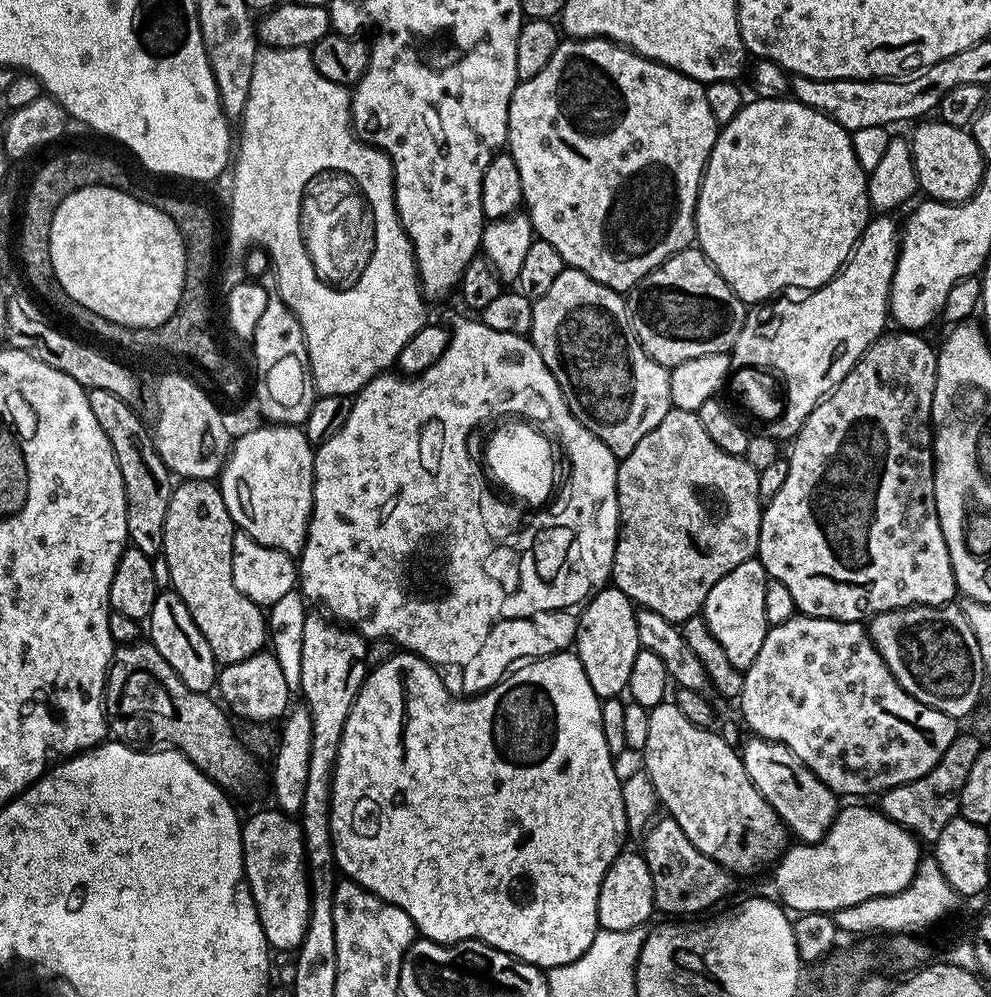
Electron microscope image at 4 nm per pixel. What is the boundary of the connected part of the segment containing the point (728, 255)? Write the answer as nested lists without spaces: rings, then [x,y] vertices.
[[[752,98],[745,103],[744,107],[740,109],[732,121],[723,125],[717,131],[716,141],[710,150],[710,158],[708,164],[704,168],[704,177],[700,183],[700,193],[698,194],[698,202],[696,203],[696,238],[695,243],[706,254],[706,258],[714,266],[714,270],[718,270],[718,274],[722,274],[722,278],[726,278],[726,282],[730,286],[730,290],[734,290],[734,294],[738,294],[738,298],[743,300],[745,305],[756,306],[761,302],[768,302],[773,299],[783,288],[804,288],[800,290],[811,290],[813,288],[821,288],[821,286],[831,280],[841,268],[848,262],[848,257],[852,255],[857,242],[860,241],[860,236],[864,232],[864,228],[868,225],[870,219],[870,209],[868,206],[868,178],[866,173],[862,170],[862,166],[858,162],[858,158],[854,154],[854,146],[852,145],[852,138],[847,128],[843,128],[838,122],[831,120],[824,112],[814,110],[810,106],[800,103],[795,98]]]

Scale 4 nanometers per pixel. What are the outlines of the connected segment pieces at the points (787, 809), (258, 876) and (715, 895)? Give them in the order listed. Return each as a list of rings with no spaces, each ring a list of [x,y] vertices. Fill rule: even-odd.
[[[757,736],[750,739],[741,747],[743,768],[750,775],[754,786],[758,787],[774,810],[779,814],[785,827],[803,843],[816,843],[824,837],[833,824],[840,802],[836,794],[813,774],[809,768],[797,758],[784,744]]]
[[[270,808],[245,819],[241,827],[244,873],[258,910],[263,936],[271,949],[295,951],[305,937],[309,922],[311,888],[308,885],[304,836],[299,823],[287,813]]]
[[[671,818],[653,819],[652,823],[648,825],[646,831],[643,833],[644,836],[644,848],[642,847],[642,855],[646,866],[650,866],[650,878],[654,878],[654,902],[656,903],[656,912],[662,914],[665,912],[665,917],[668,918],[692,918],[695,912],[704,912],[707,908],[715,906],[719,900],[724,900],[732,892],[732,880],[734,880],[733,873],[727,872],[718,862],[714,862],[710,858],[706,858],[706,854],[702,854],[702,850],[698,850],[698,846],[694,846],[694,842],[690,842],[690,838],[686,838],[686,834],[682,834],[682,826],[678,826],[678,822]]]

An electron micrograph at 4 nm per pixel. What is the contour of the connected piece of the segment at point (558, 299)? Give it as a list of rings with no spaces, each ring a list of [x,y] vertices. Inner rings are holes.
[[[566,266],[550,285],[550,290],[533,303],[530,339],[538,354],[542,354],[542,362],[546,362],[550,374],[554,374],[570,414],[574,414],[574,418],[578,418],[578,422],[597,436],[617,458],[628,456],[673,407],[669,369],[654,362],[641,346],[628,317],[625,297],[602,286],[602,282],[590,278],[590,274],[580,268]]]

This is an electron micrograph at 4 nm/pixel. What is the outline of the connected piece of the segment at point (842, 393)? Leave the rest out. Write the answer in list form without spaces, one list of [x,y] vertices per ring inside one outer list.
[[[895,330],[895,331],[896,331],[896,332],[892,332],[892,333],[890,333],[890,332],[891,332],[891,331],[889,331],[889,332],[888,332],[888,333],[887,333],[887,334],[882,334],[882,335],[881,335],[881,336],[880,336],[880,337],[878,337],[878,338],[877,338],[877,339],[876,339],[876,340],[875,340],[875,342],[874,342],[874,343],[873,343],[873,344],[872,344],[872,345],[870,345],[870,346],[869,346],[869,348],[868,348],[868,349],[867,349],[867,350],[866,350],[866,351],[865,351],[865,352],[864,352],[864,354],[863,354],[863,356],[861,356],[861,358],[860,358],[860,360],[859,360],[859,361],[858,361],[858,363],[857,363],[857,364],[855,364],[855,365],[854,365],[854,367],[853,367],[853,368],[852,368],[852,369],[851,369],[851,370],[850,370],[850,374],[846,374],[846,378],[842,378],[842,382],[841,382],[841,383],[840,383],[840,385],[839,385],[839,386],[838,386],[838,387],[837,387],[837,388],[834,388],[834,389],[832,389],[832,391],[831,391],[831,392],[829,392],[829,393],[828,393],[828,395],[827,395],[827,396],[825,396],[825,397],[824,397],[824,399],[823,399],[823,400],[821,400],[821,402],[820,402],[820,405],[818,405],[818,406],[817,406],[817,407],[816,407],[816,409],[815,409],[815,410],[814,410],[814,411],[812,411],[812,413],[811,413],[811,414],[810,414],[810,415],[808,415],[808,417],[807,417],[807,418],[806,418],[806,422],[805,422],[805,423],[804,423],[804,424],[803,424],[803,426],[801,426],[801,428],[800,428],[800,431],[799,431],[799,432],[797,432],[797,433],[795,433],[795,436],[794,436],[794,439],[793,439],[793,440],[796,440],[796,441],[794,441],[794,442],[793,442],[793,444],[792,444],[792,453],[790,453],[790,454],[788,454],[788,453],[787,453],[787,456],[786,456],[786,459],[787,459],[787,461],[788,461],[788,473],[787,473],[787,474],[786,474],[786,482],[782,482],[782,490],[778,490],[778,494],[774,494],[774,498],[773,498],[773,499],[772,499],[772,500],[769,500],[769,501],[767,501],[767,503],[765,503],[765,504],[764,504],[764,505],[763,505],[763,508],[762,508],[762,511],[761,511],[761,514],[760,514],[760,547],[759,547],[759,549],[758,549],[758,559],[759,559],[759,560],[760,560],[760,561],[761,561],[761,562],[762,562],[762,566],[763,566],[763,567],[764,567],[764,569],[766,569],[766,570],[767,570],[767,572],[768,572],[768,575],[769,575],[769,577],[771,577],[771,579],[773,579],[773,580],[777,580],[777,581],[778,581],[778,582],[782,582],[782,586],[786,586],[786,590],[790,590],[790,595],[792,595],[792,597],[794,597],[794,602],[795,602],[795,603],[796,603],[796,607],[797,607],[797,609],[799,609],[799,611],[800,611],[800,612],[801,612],[801,613],[803,613],[803,615],[806,615],[806,616],[817,616],[817,617],[818,617],[818,618],[826,618],[826,619],[827,619],[827,620],[855,620],[855,621],[857,621],[857,622],[864,622],[864,621],[867,621],[867,620],[868,620],[868,619],[869,619],[869,617],[871,617],[871,616],[872,616],[872,615],[873,615],[873,614],[875,614],[875,613],[878,613],[878,612],[889,612],[889,611],[890,611],[890,610],[894,610],[894,609],[895,609],[895,608],[914,608],[914,607],[916,607],[916,606],[934,606],[934,607],[935,607],[935,608],[937,608],[937,606],[938,606],[938,605],[939,605],[939,604],[950,604],[950,603],[953,603],[953,601],[955,601],[955,600],[956,600],[956,599],[957,599],[957,596],[958,596],[958,589],[957,589],[957,587],[956,587],[956,579],[955,579],[955,578],[954,578],[954,570],[953,570],[953,569],[952,569],[952,567],[951,567],[951,566],[950,566],[950,550],[949,550],[949,549],[948,549],[948,547],[947,547],[947,546],[946,546],[946,538],[945,538],[945,537],[944,537],[944,535],[943,535],[943,534],[942,534],[942,526],[941,526],[941,525],[940,525],[940,523],[939,523],[939,522],[938,522],[938,510],[937,510],[937,509],[936,509],[936,499],[935,499],[935,498],[934,498],[934,474],[933,474],[933,473],[932,473],[932,470],[933,470],[933,467],[934,467],[934,453],[933,453],[933,450],[932,450],[932,442],[933,442],[933,439],[934,439],[934,425],[933,425],[933,422],[932,422],[932,403],[933,403],[933,402],[934,402],[934,386],[935,386],[935,385],[936,385],[936,353],[937,353],[937,349],[936,349],[936,348],[935,348],[935,347],[933,347],[933,348],[931,348],[931,346],[930,346],[930,345],[928,345],[928,344],[927,344],[927,342],[926,342],[926,341],[924,341],[924,340],[923,340],[923,338],[922,338],[922,337],[920,337],[920,336],[923,336],[923,335],[920,335],[920,334],[917,334],[917,333],[916,333],[916,332],[915,332],[915,331],[912,331],[912,330]]]

